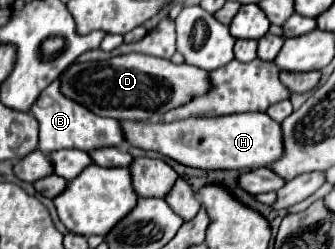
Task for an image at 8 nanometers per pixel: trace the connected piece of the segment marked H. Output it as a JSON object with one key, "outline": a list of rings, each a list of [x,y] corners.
{"outline":[[[265,112],[251,114],[229,114],[217,118],[187,118],[179,122],[121,122],[125,138],[131,146],[143,150],[161,152],[179,164],[205,168],[205,170],[227,170],[227,168],[261,168],[271,166],[283,156],[283,130]]]}

